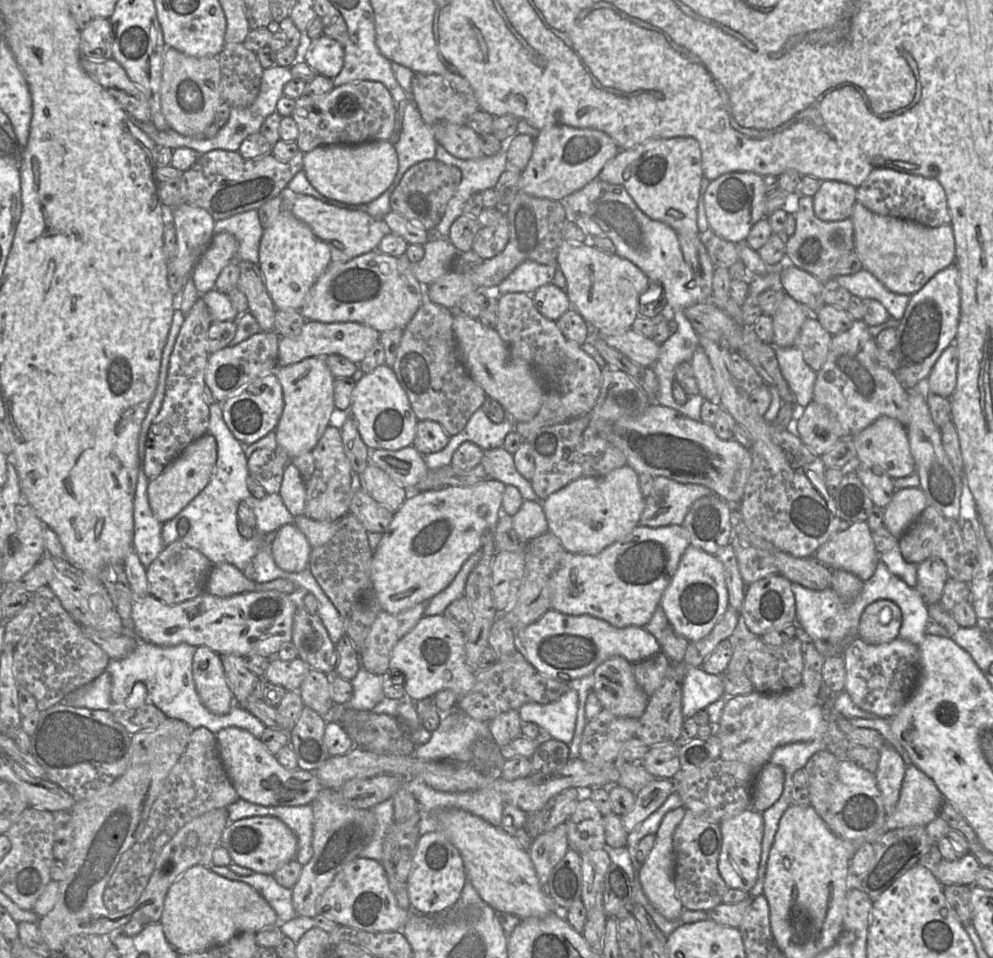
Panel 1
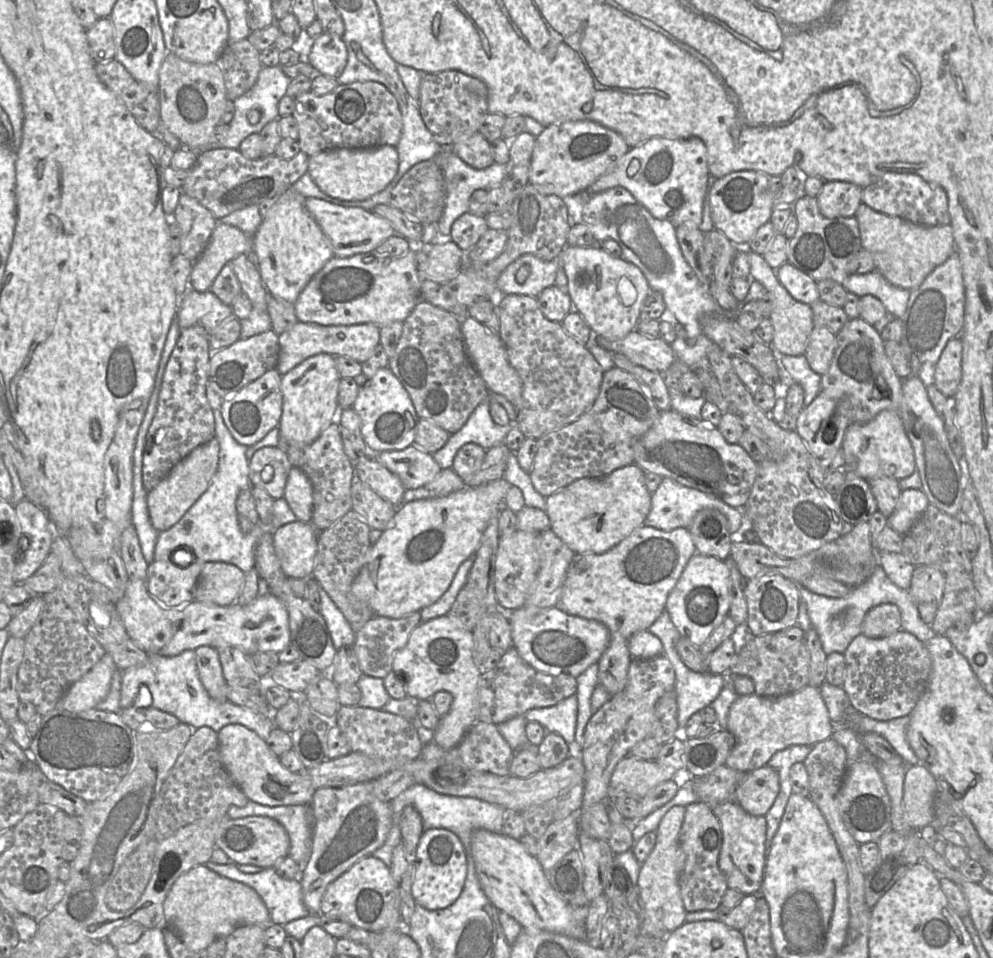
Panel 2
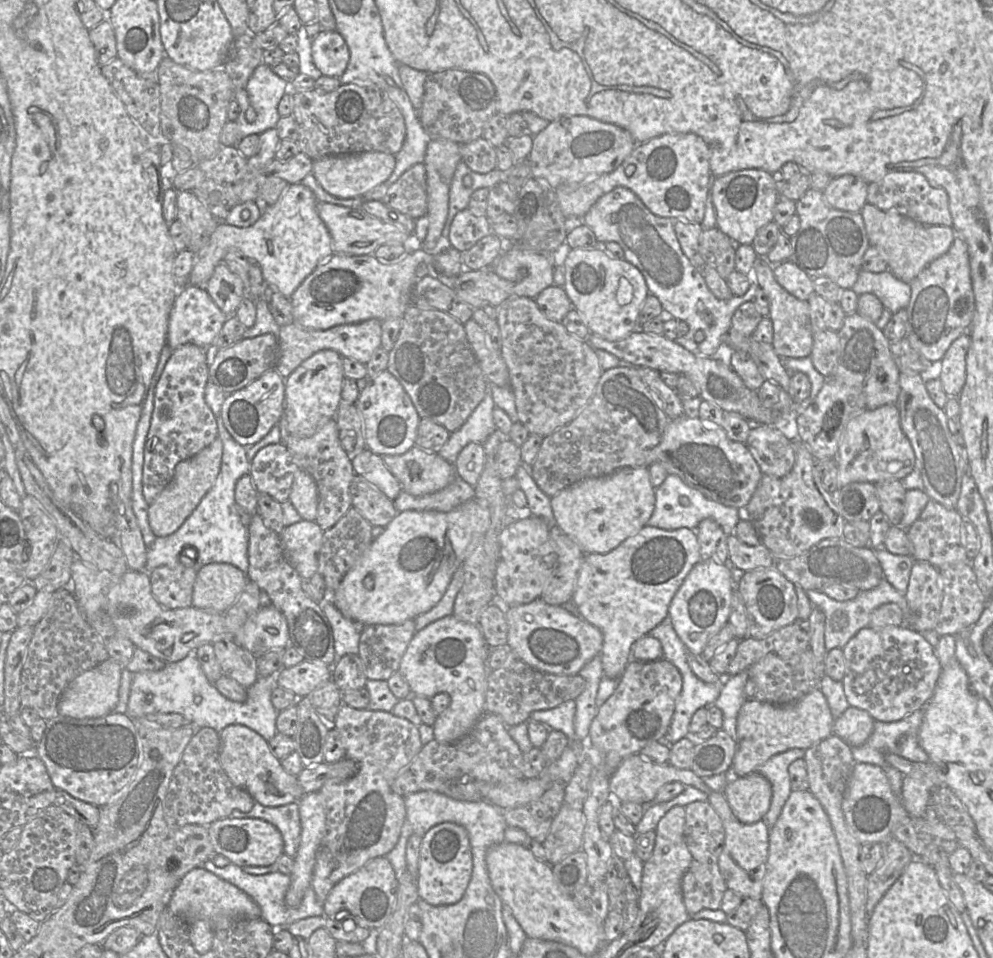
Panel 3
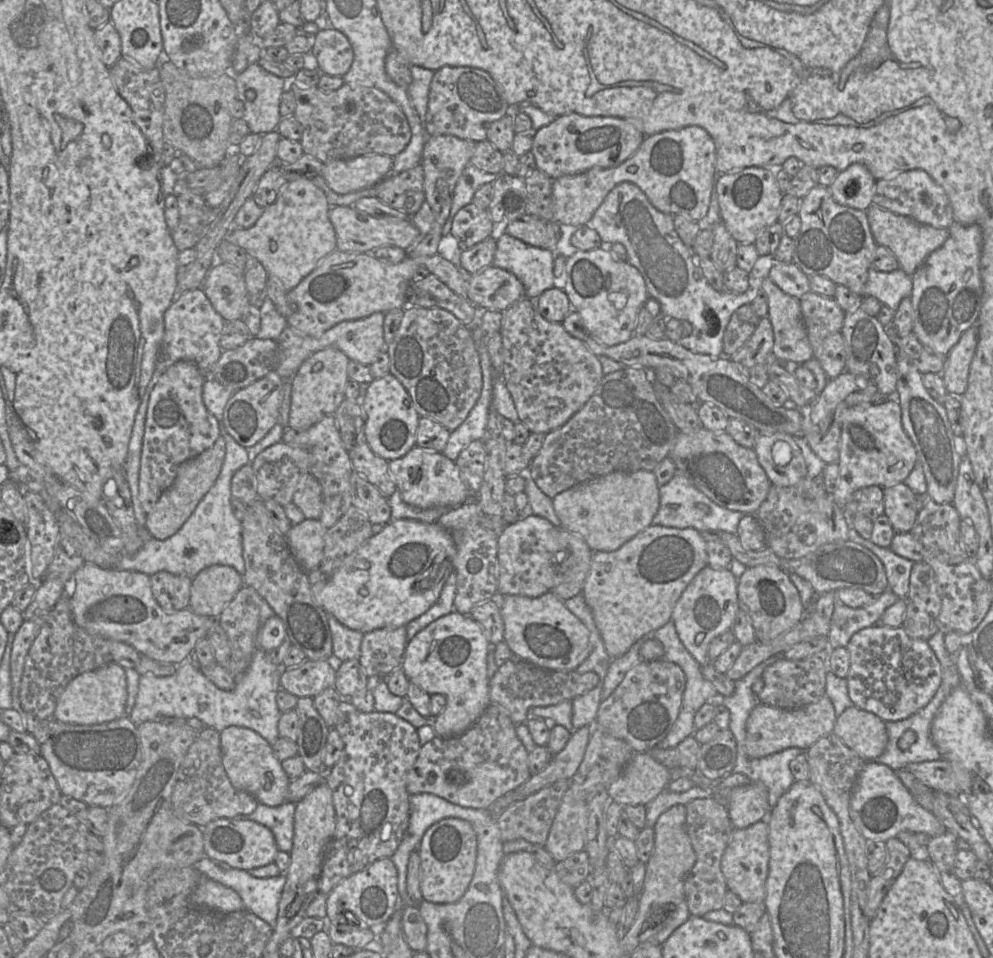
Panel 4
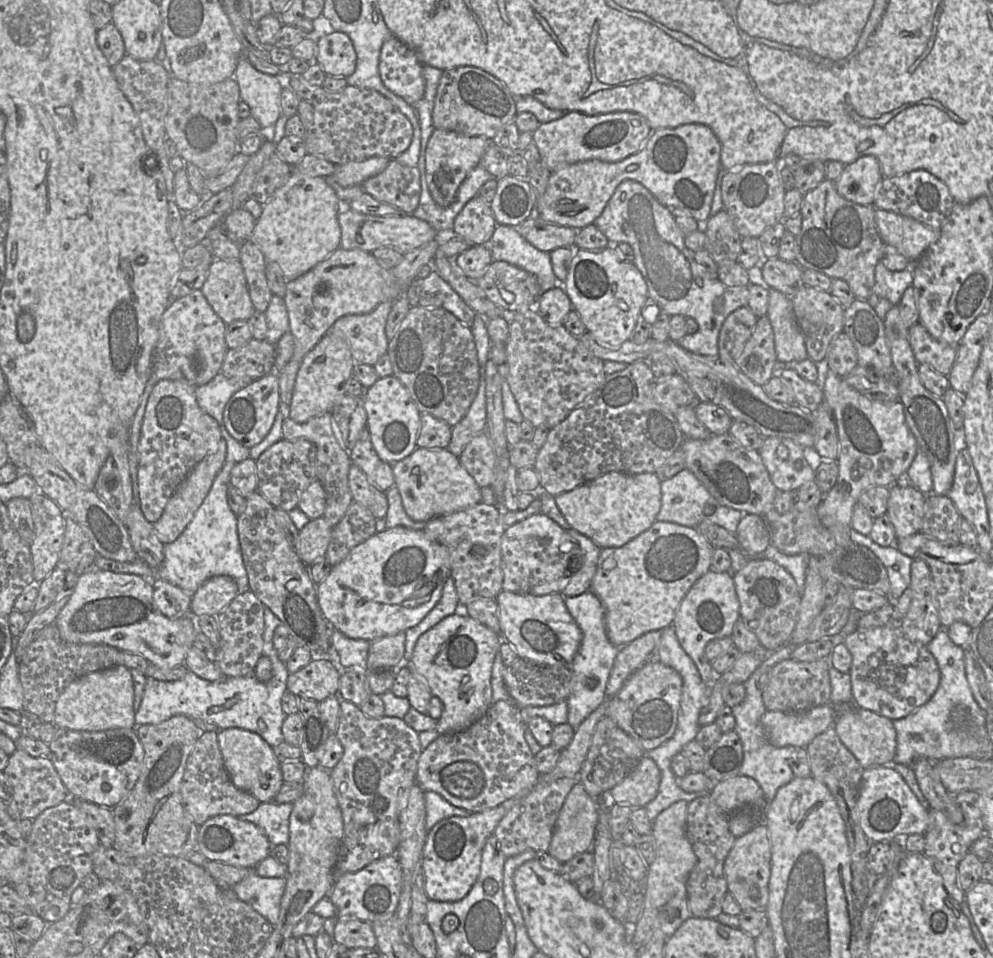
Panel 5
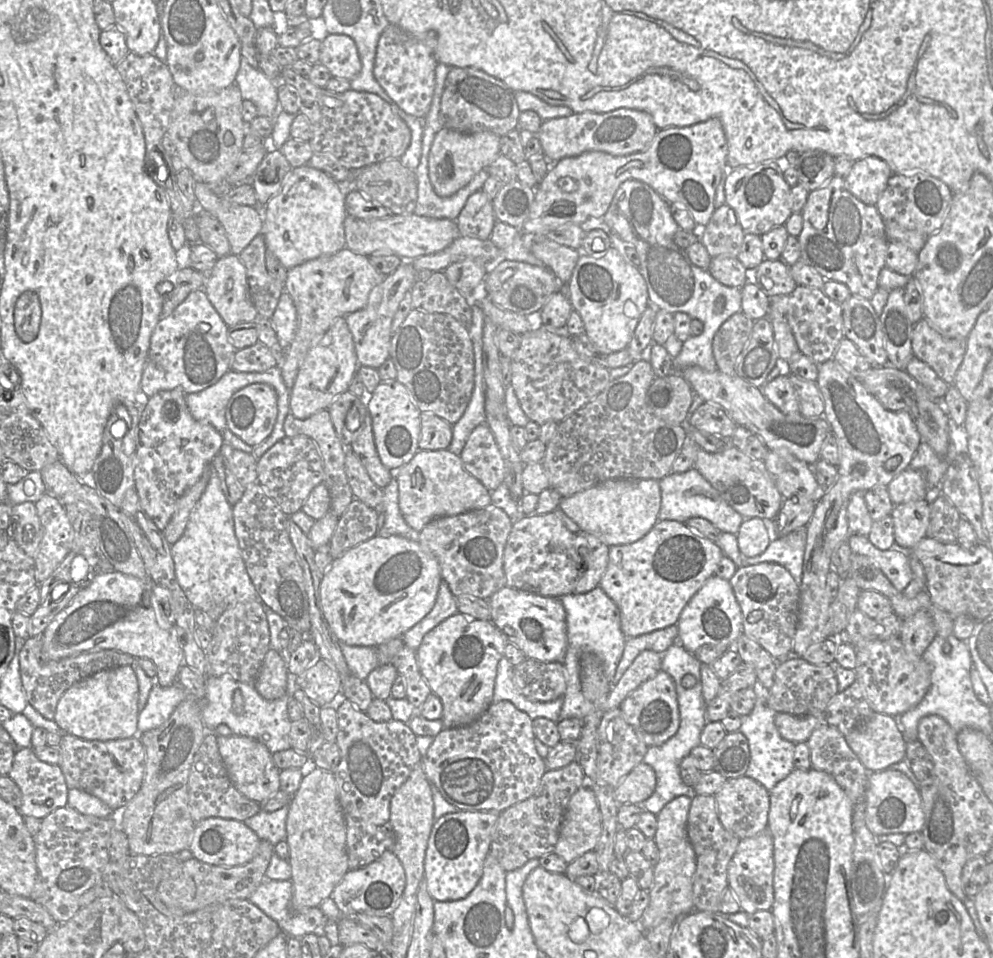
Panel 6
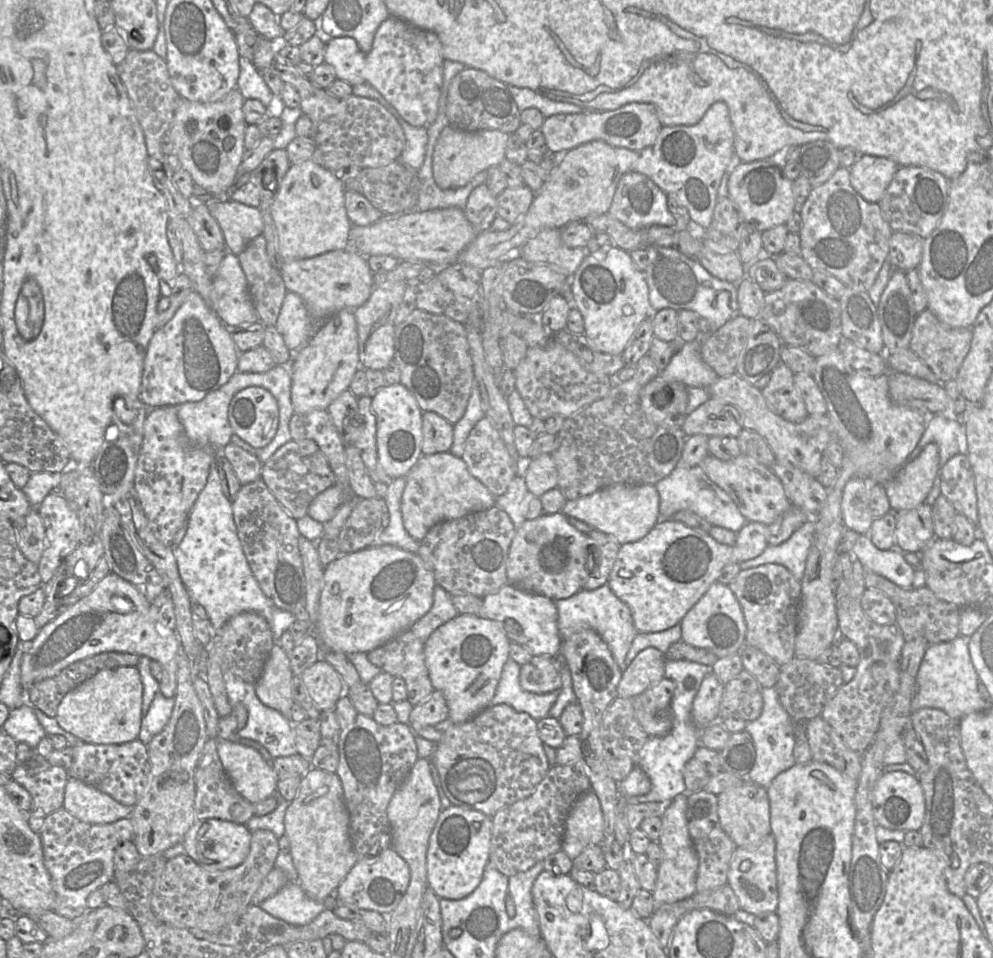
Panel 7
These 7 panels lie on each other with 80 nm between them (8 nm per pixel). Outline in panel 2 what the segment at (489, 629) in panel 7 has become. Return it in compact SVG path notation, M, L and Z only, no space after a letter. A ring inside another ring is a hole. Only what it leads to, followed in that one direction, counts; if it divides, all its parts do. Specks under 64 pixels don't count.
M449 616L421 622L410 634L407 644L393 658L392 671L403 681L407 697L430 700L435 693L447 691L453 696L450 710L440 717L433 742L443 749L458 745L478 721L478 683L482 670L473 659L474 639L471 631L456 624Z

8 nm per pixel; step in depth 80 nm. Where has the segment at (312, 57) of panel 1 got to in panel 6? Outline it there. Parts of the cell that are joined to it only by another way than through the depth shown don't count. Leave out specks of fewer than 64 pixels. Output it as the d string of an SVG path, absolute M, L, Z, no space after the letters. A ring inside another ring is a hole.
M329 34L321 41L320 64L335 78L354 79L362 64L354 40L345 34Z

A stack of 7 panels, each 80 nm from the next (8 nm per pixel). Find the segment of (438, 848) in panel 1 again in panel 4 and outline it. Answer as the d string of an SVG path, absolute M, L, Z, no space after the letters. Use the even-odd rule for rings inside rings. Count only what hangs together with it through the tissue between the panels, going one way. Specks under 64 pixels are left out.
M458 818L440 820L425 832L418 852L423 900L435 904L450 904L462 898L473 878L477 856L477 837L472 825Z

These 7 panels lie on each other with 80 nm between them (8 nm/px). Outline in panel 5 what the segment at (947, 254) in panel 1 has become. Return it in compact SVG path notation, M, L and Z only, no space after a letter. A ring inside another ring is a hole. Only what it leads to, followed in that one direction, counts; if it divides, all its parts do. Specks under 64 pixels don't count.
M878 208L875 209L875 222L883 242L894 246L911 264L918 260L940 235L939 229Z

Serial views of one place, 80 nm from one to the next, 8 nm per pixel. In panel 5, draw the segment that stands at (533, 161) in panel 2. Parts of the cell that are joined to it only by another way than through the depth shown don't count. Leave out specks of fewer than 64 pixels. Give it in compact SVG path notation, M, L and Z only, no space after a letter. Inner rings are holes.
M566 112L557 120L542 123L533 132L533 142L538 148L541 162L552 172L567 164L588 160L619 162L637 153L653 129L640 114L614 112L600 115L585 115L580 112Z

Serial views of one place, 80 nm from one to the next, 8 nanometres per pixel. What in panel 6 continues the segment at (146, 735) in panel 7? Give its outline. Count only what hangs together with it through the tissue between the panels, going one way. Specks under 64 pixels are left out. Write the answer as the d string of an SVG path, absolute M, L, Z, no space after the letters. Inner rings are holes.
M157 683L152 687L146 705L138 715L138 732L155 729L165 723L176 707L184 701L189 694L175 683L169 687L161 687Z

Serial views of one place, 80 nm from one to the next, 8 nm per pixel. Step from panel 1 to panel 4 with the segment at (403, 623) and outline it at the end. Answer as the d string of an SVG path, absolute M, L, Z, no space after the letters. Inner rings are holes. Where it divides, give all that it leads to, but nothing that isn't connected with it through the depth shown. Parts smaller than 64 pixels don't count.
M406 626L376 629L363 634L359 661L366 675L369 677L367 689L372 690L371 681L386 681L386 677L389 674L391 674L395 669L401 667L405 647L407 644L406 635Z

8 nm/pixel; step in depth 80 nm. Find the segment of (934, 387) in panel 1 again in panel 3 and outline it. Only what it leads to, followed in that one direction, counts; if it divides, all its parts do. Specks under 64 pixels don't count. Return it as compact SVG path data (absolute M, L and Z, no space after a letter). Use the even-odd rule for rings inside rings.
M964 333L950 345L941 360L939 380L949 397L958 397L966 381L966 355L970 335Z

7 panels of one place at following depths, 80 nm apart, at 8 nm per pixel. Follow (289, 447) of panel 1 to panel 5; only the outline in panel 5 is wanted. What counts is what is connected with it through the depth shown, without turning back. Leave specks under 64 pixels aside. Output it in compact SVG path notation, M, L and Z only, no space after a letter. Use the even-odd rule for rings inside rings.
M330 331L303 358L298 369L288 416L303 423L325 412L331 412L336 402L346 394L346 385L353 375L355 361L347 342Z

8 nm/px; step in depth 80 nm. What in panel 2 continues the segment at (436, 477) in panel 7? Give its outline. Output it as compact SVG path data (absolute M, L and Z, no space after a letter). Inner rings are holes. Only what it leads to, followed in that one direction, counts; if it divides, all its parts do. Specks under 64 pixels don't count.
M415 445L374 455L382 465L399 477L406 489L416 489L428 484L441 471L432 454Z

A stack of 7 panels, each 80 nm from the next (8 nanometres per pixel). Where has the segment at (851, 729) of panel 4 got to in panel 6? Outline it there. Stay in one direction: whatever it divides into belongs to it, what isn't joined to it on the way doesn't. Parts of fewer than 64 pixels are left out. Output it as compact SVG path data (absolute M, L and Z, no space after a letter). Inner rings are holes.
M873 713L844 737L869 773L889 769L906 757L898 719L887 714Z

